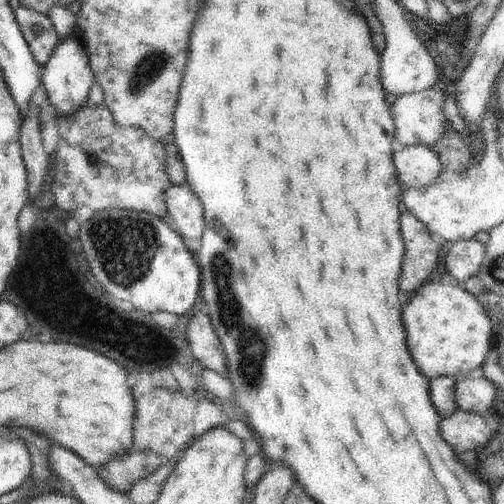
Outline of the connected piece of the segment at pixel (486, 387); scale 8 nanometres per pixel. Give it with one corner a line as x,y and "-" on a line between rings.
478,374
459,378
455,386
455,403
458,411
486,416
492,406
497,387

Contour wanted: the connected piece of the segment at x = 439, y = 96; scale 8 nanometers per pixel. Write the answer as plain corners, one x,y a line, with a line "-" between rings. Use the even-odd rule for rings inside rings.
440,85
424,89
417,93
406,93
396,100
394,106
398,106
398,114
394,116
396,122
396,142
400,146
436,145
446,134
449,126
448,118
444,113
444,102
446,102
445,91

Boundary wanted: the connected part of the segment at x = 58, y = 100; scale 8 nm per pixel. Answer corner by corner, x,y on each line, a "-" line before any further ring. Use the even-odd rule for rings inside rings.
73,32
72,37
68,40
61,38
41,75
41,92
45,95
46,102
54,106
54,110
56,110
55,117
60,119
70,117
81,107
88,105
90,86
94,81
95,78
89,65
86,49
82,42
76,38
76,33

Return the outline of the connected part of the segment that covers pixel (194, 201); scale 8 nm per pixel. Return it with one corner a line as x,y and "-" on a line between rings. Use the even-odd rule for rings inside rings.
188,184
170,186
164,194
167,219
182,238
200,240
204,232
204,208

